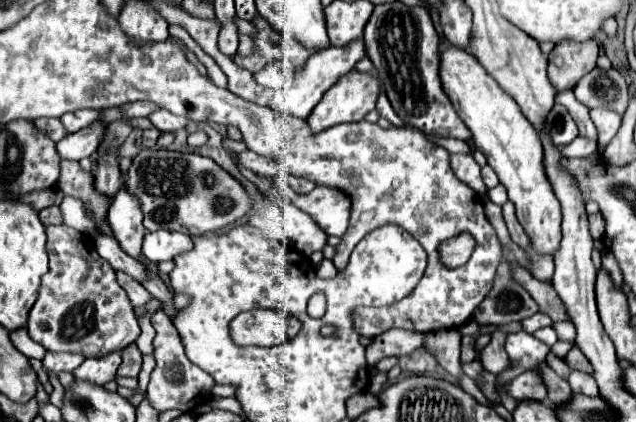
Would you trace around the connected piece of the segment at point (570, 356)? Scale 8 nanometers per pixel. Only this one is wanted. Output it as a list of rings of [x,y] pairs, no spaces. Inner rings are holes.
[[[573,347],[573,349],[567,353],[565,363],[567,363],[571,369],[577,369],[577,371],[583,371],[583,373],[589,373],[589,375],[591,375],[591,369],[593,369],[593,367],[587,363],[587,357],[583,357],[583,353],[581,353],[577,347]]]

